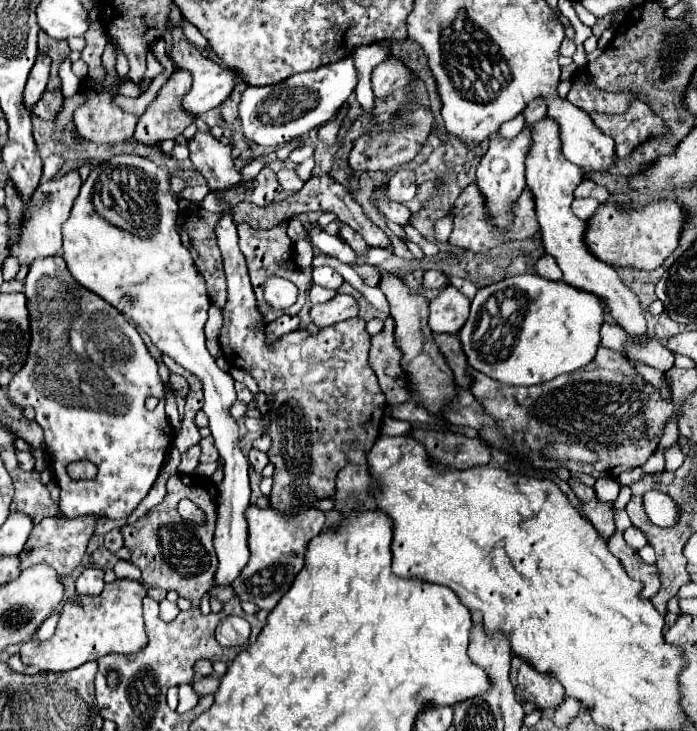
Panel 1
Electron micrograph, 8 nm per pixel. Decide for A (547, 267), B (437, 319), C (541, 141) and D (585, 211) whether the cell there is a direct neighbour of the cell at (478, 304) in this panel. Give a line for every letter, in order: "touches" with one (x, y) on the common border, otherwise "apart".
A: touches (548, 278)
B: touches (466, 319)
C: touches (584, 290)
D: apart

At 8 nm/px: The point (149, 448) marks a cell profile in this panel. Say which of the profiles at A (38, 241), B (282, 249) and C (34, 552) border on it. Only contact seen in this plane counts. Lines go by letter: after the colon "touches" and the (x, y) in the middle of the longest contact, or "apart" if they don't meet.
A: touches (44, 257)
B: apart
C: touches (81, 516)

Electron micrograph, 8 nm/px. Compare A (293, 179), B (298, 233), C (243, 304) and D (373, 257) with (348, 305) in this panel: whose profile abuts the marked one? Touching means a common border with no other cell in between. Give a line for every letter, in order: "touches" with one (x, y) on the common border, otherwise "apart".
A: apart
B: apart
C: touches (338, 322)
D: apart

